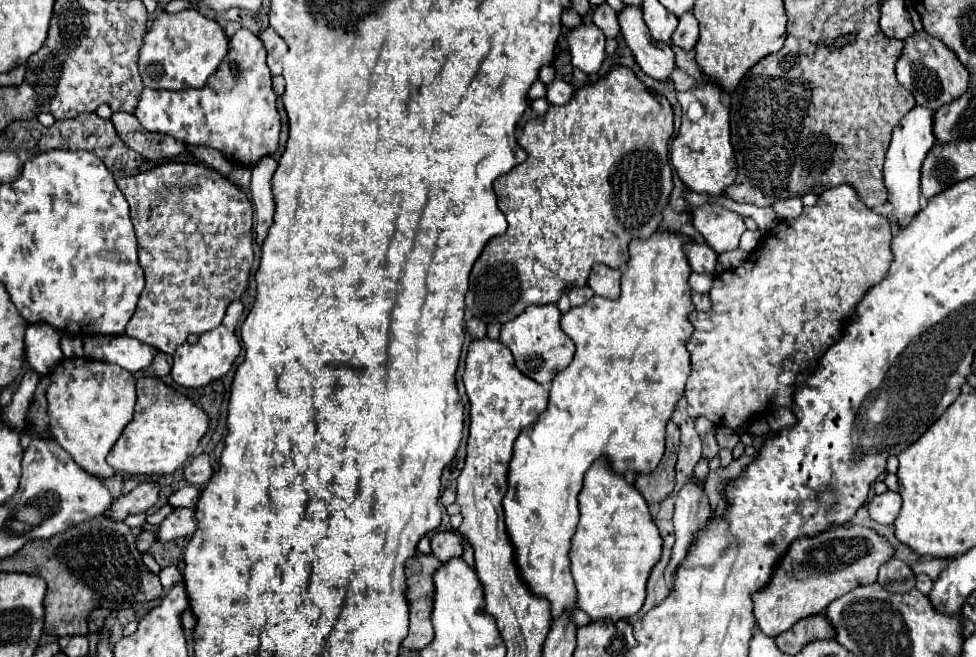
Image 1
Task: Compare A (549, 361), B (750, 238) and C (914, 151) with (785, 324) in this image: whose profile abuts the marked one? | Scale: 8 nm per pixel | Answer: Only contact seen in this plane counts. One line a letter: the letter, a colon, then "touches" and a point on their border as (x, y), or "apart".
A: apart
B: touches (758, 243)
C: touches (889, 222)

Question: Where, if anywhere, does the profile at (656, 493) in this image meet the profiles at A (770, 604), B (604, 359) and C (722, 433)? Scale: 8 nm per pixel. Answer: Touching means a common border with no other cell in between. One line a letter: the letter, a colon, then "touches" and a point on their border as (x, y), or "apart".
A: apart
B: touches (661, 457)
C: apart

